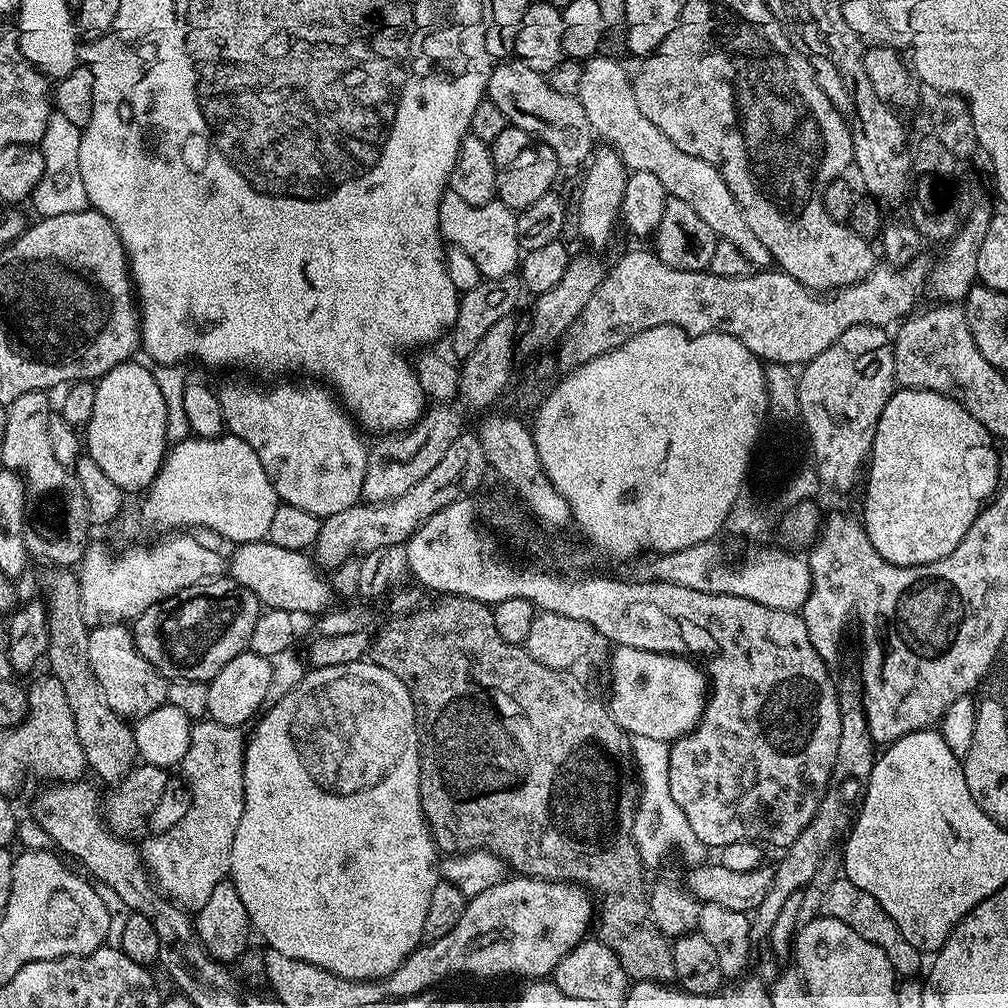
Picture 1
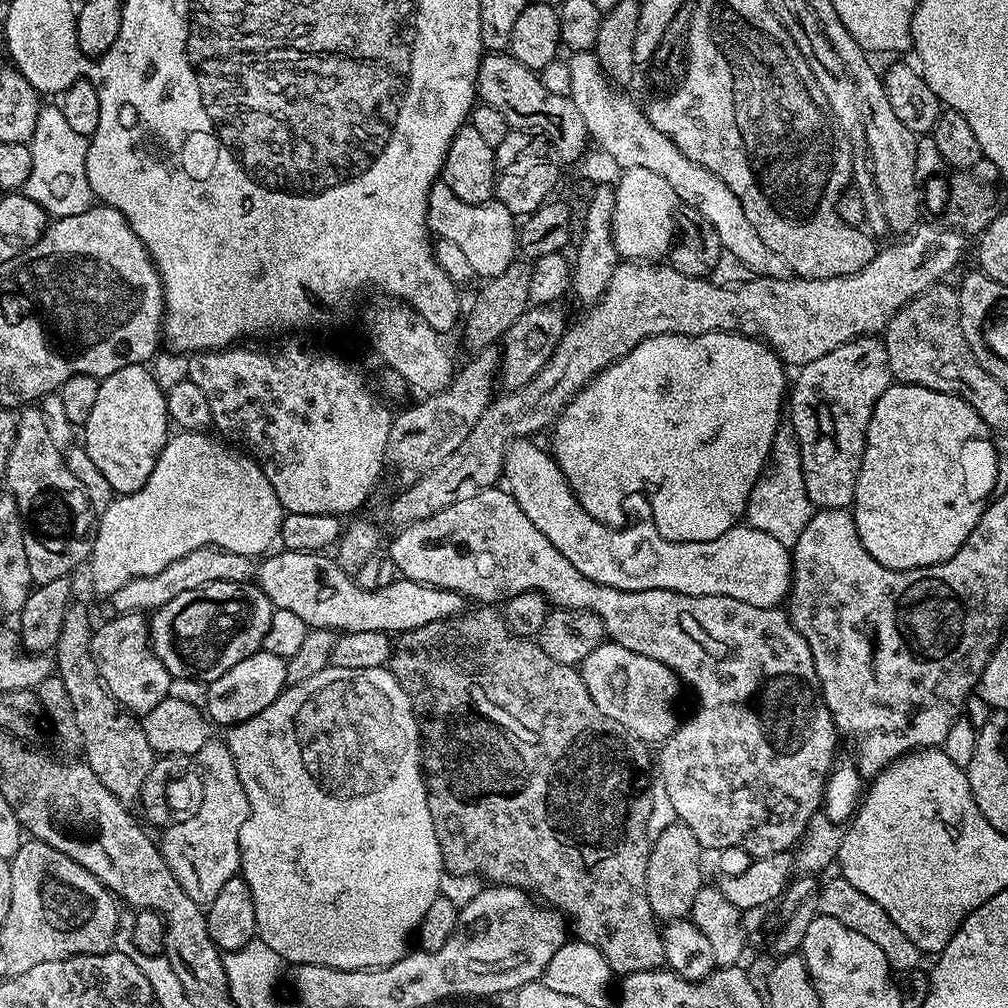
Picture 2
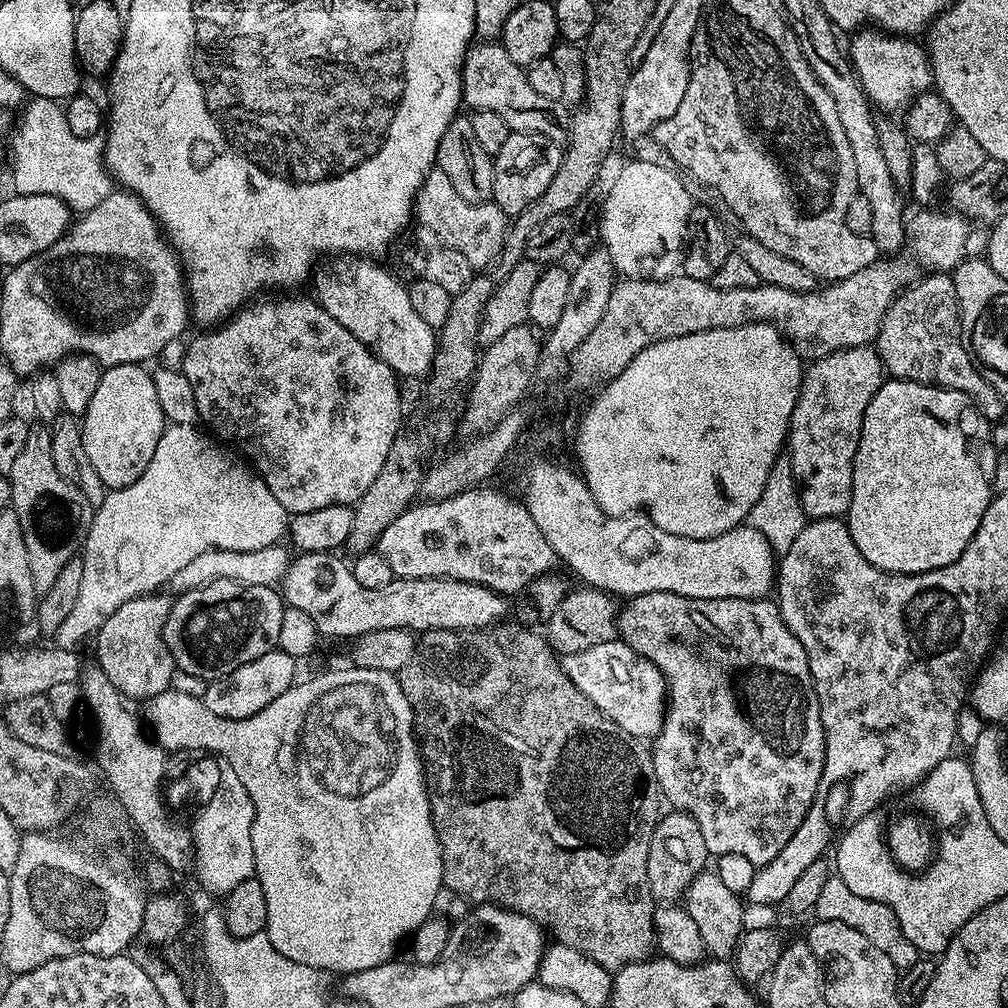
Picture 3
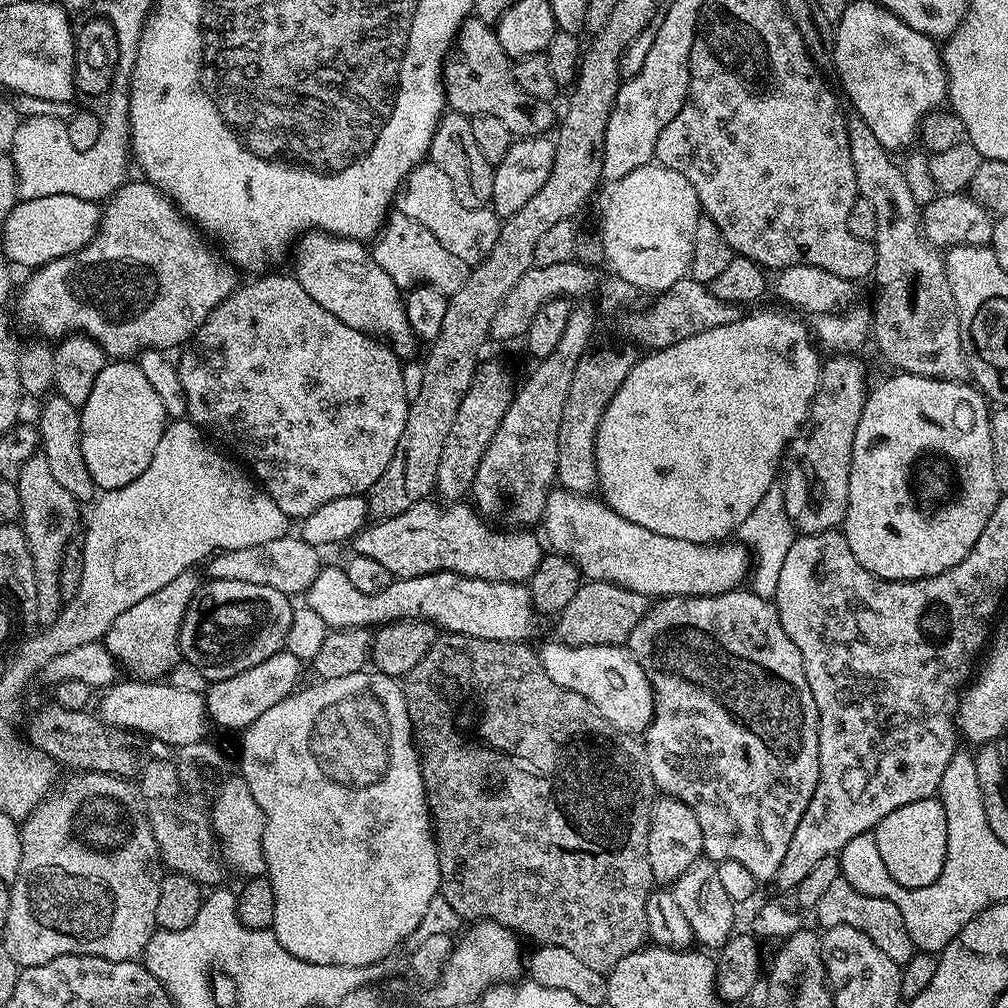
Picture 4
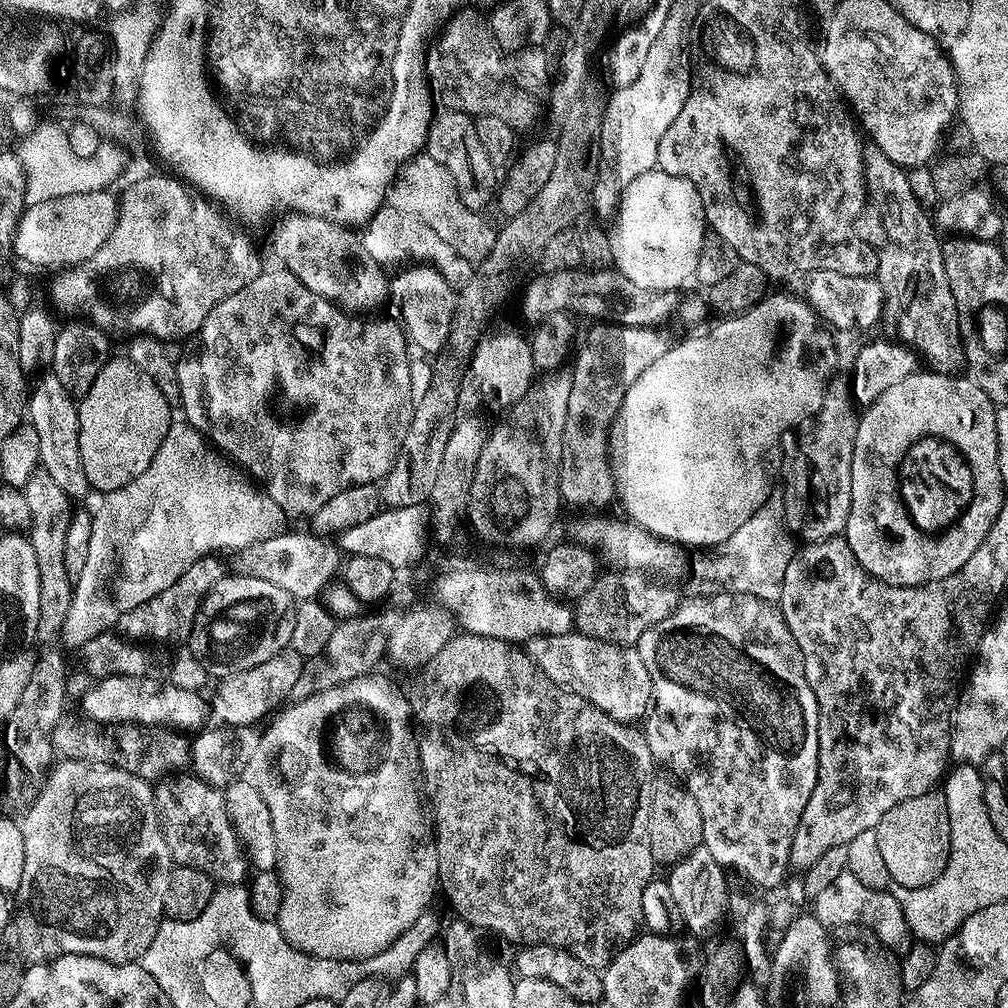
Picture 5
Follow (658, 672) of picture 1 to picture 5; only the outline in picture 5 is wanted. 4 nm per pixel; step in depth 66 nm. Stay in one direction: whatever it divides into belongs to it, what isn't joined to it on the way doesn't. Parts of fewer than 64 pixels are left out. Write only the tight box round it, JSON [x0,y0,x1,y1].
[526,632,650,726]

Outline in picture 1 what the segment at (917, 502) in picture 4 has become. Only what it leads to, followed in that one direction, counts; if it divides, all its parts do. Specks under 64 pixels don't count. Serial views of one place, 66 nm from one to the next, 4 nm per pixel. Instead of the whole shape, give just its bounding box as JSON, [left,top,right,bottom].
[862,388,998,566]

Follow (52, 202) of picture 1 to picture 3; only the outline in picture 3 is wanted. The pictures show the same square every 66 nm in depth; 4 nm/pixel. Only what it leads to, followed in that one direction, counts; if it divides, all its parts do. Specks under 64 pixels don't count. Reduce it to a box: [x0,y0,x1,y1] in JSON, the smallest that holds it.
[12,97,114,214]

